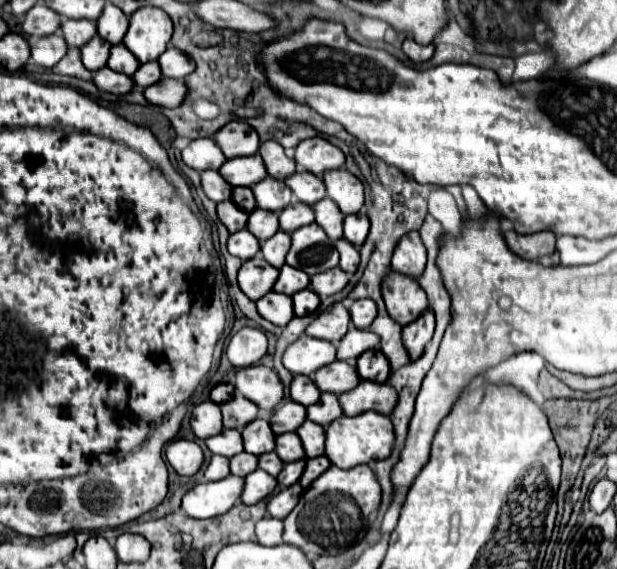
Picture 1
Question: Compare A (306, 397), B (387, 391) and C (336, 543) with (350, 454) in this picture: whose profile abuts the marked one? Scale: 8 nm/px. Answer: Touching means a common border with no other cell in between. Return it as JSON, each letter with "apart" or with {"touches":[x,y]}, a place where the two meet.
{"A":"apart","B":{"touches":[365,411]},"C":{"touches":[351,467]}}

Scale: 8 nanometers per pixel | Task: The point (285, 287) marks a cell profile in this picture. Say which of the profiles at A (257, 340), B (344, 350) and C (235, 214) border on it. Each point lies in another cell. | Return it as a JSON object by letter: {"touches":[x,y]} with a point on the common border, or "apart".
{"A":"apart","B":"apart","C":"apart"}

